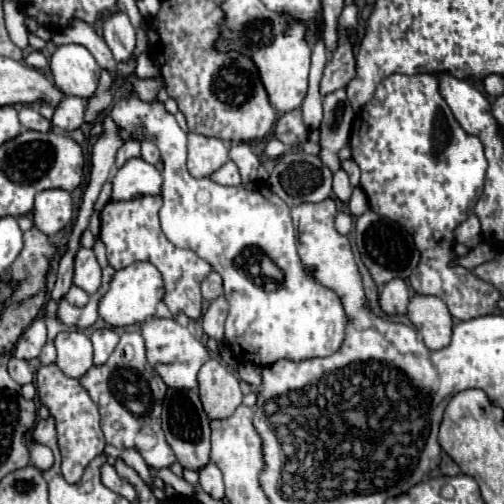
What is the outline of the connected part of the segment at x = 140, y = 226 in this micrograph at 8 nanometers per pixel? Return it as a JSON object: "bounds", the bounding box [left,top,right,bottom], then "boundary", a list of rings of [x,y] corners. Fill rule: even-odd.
{"bounds":[101,195,213,319],"boundary":[[[143,195],[131,201],[109,201],[101,211],[101,241],[107,247],[107,259],[113,269],[123,269],[133,261],[153,263],[165,281],[165,303],[171,311],[183,311],[187,317],[197,319],[201,315],[201,291],[199,285],[213,267],[197,257],[191,249],[175,247],[159,227],[159,209],[163,199],[159,195]]]}

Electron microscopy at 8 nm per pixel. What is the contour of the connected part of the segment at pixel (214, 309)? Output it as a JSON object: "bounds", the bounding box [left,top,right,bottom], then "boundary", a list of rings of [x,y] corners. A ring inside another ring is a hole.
{"bounds":[203,297,229,345],"boundary":[[[219,297],[217,301],[213,301],[207,309],[207,313],[203,315],[203,329],[209,337],[217,339],[219,345],[223,345],[223,325],[227,319],[227,311],[229,311],[229,303],[225,301],[225,297]]]}

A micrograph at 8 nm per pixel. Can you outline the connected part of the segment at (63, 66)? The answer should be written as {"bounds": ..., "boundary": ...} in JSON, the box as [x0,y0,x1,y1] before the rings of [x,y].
{"bounds":[51,45,101,97],"boundary":[[[59,45],[51,57],[51,73],[63,95],[91,97],[97,89],[101,67],[83,45]]]}

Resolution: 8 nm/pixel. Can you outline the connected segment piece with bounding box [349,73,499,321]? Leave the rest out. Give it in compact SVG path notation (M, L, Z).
M429 73L389 75L377 87L375 99L371 99L361 109L361 113L357 113L353 121L349 145L353 151L353 161L361 169L361 187L367 193L369 207L381 217L405 225L405 229L411 233L415 241L415 247L421 253L421 259L409 277L413 289L423 295L441 297L455 319L467 321L473 317L495 313L499 301L499 291L491 283L475 277L471 269L465 269L461 265L451 265L451 261L457 257L455 229L467 219L469 203L473 205L483 191L487 159L479 137L469 135L461 129L449 105L439 95L437 85L439 85L437 77Z

